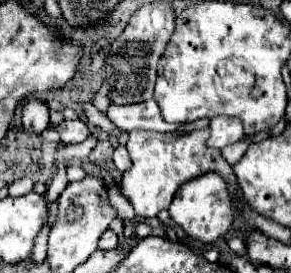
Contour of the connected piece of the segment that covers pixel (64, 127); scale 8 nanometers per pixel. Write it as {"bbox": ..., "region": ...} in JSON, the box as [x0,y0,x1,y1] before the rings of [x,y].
{"bbox":[50,120,88,144],"region":[[[64,120],[60,124],[50,124],[50,128],[60,134],[64,144],[78,144],[88,138],[88,128],[82,120]]]}

